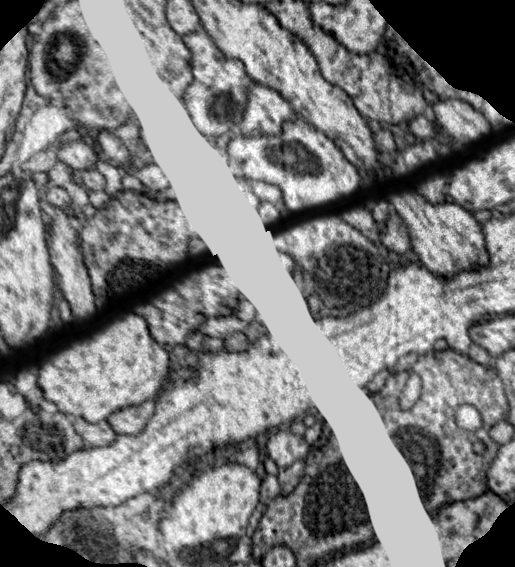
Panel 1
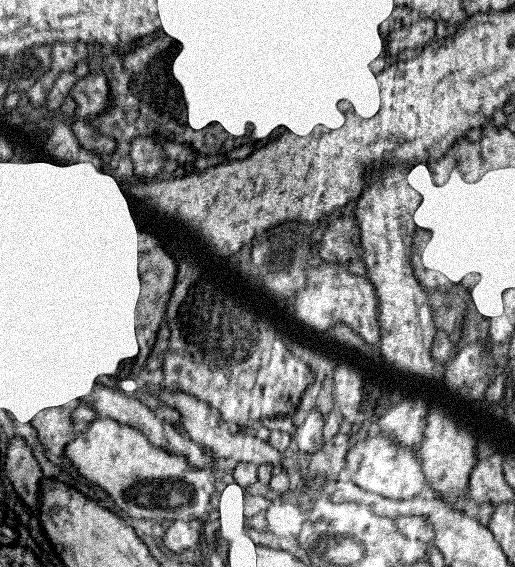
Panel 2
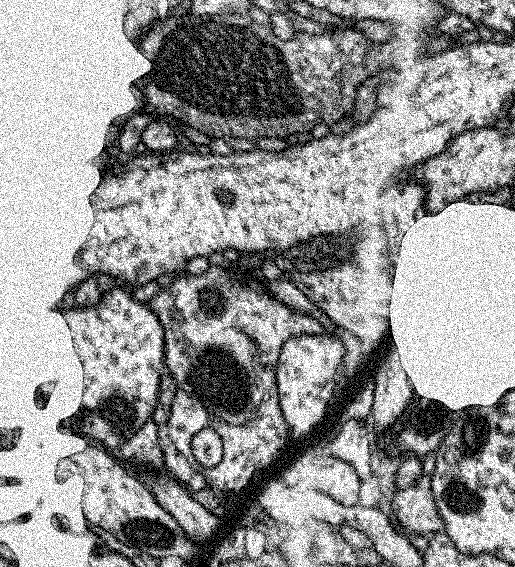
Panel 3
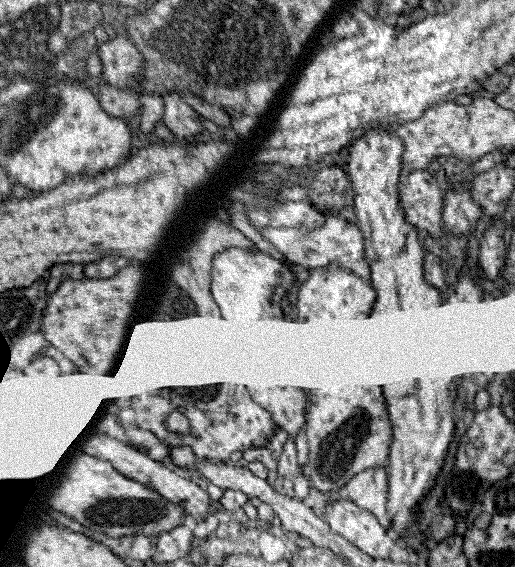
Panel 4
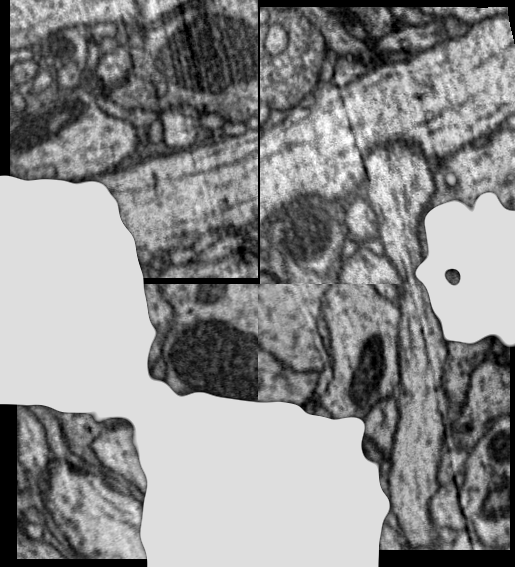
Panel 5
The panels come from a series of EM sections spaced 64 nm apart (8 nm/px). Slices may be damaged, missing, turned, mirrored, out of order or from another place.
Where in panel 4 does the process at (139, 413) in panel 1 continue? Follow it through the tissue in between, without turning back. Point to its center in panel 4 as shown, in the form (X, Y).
(102, 269)

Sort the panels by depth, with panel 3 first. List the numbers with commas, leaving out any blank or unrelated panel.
3, 4, 2, 5, 1

